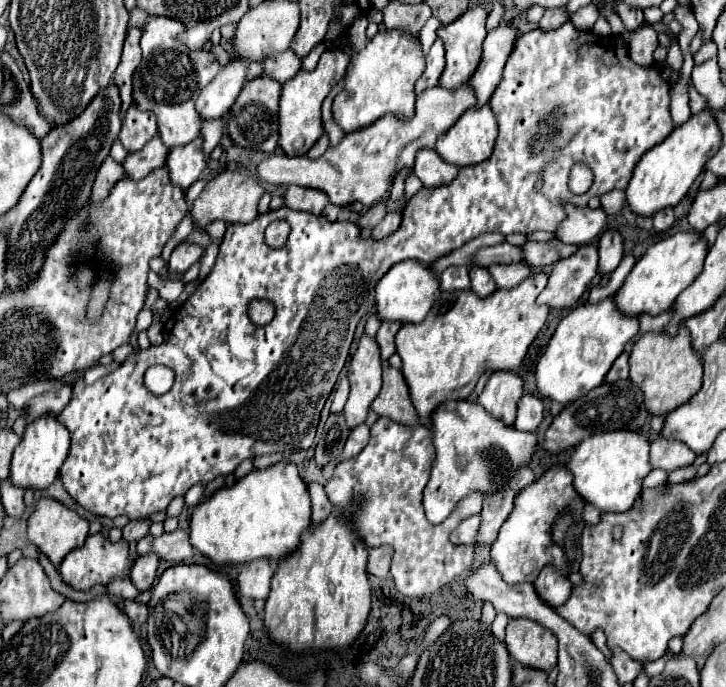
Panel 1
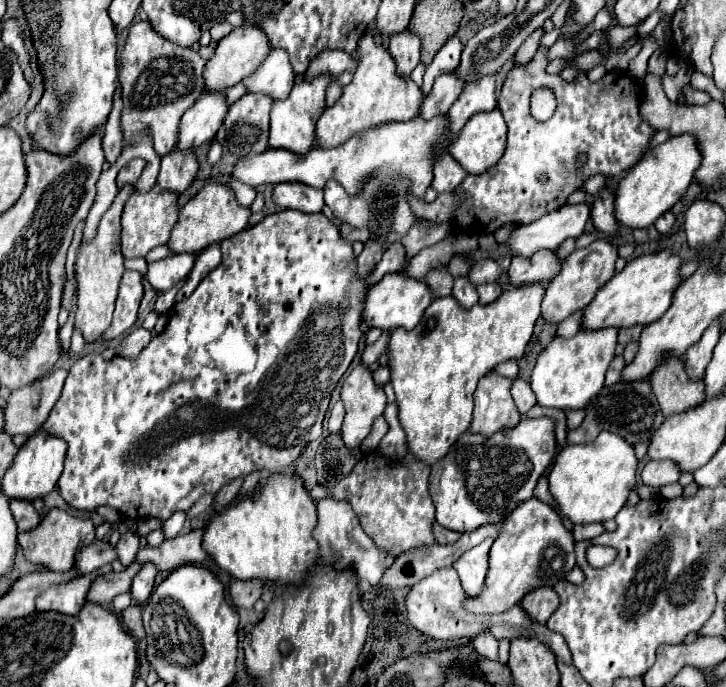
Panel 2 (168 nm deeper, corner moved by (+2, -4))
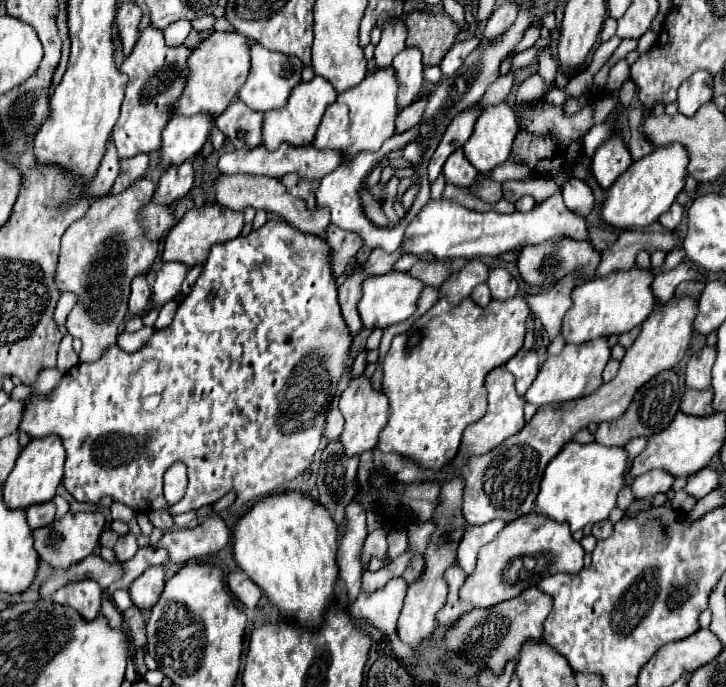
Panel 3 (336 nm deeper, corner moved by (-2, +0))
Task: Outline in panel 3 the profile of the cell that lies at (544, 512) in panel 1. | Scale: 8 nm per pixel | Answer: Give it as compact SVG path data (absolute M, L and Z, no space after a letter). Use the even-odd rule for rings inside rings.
M532 512L506 524L502 532L480 550L476 570L460 586L460 600L472 606L490 608L518 596L548 574L578 574L582 570L582 560L584 548L572 538L568 522L554 522Z

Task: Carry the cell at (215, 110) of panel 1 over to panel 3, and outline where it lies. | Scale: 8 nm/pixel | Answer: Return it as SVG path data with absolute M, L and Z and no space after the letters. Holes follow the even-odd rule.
M172 116L162 130L162 146L158 164L178 166L194 158L204 142L210 138L210 128L214 124L212 116Z

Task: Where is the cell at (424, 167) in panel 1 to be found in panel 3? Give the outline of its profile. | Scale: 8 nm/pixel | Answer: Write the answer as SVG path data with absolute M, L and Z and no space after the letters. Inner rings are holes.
M458 148L448 156L448 160L444 164L444 176L446 176L448 184L470 186L474 182L474 178L478 176L478 170L468 162L462 148Z

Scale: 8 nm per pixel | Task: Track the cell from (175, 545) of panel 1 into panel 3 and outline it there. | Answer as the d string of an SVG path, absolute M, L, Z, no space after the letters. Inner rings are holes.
M214 514L196 528L172 528L166 530L158 542L158 548L168 550L170 562L186 564L208 554L216 554L228 544L230 532L224 520Z

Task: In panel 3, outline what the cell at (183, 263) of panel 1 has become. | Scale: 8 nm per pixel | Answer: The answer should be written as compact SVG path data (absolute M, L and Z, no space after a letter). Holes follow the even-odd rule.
M164 262L156 274L156 282L152 286L154 304L166 304L180 294L180 286L188 274L188 266L180 262Z

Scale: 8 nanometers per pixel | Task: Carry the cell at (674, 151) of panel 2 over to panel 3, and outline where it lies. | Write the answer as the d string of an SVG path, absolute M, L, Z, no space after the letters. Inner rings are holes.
M668 144L664 148L654 148L646 158L632 162L630 168L604 192L602 220L608 226L618 230L646 228L656 222L676 200L678 192L684 186L688 166L688 154L680 144Z

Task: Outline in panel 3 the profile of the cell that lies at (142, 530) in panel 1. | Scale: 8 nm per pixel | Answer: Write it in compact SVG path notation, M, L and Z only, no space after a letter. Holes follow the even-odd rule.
M126 534L126 536L120 536L116 546L114 546L114 554L116 554L116 560L118 562L126 562L130 560L138 550L138 542L132 534Z

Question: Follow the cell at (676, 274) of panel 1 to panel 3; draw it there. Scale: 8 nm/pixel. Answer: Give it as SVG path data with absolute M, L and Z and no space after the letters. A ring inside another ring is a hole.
M638 266L632 272L614 272L606 278L588 280L582 286L572 290L572 308L564 314L562 320L562 338L566 344L584 344L588 340L596 340L602 336L624 334L634 326L640 326L650 312L654 310L652 296L652 270L640 270Z

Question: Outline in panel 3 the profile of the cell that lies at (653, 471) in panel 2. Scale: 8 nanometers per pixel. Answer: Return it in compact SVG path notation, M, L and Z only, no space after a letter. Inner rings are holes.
M652 470L652 472L640 474L638 478L634 478L634 482L632 482L632 494L638 500L650 500L656 494L666 494L670 490L672 482L674 482L674 478L668 476L666 472Z

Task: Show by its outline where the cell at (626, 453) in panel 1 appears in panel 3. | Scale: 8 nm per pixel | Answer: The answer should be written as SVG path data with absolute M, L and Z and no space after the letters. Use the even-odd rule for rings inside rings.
M568 442L564 450L550 460L540 492L536 498L536 512L546 514L556 522L568 520L572 532L584 530L586 526L594 526L610 516L616 506L616 496L624 486L624 472L628 466L628 456L624 448L608 448L598 442L592 444L578 444Z

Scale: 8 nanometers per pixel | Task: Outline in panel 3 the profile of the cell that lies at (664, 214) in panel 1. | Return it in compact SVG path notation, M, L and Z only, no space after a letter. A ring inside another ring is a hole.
M674 202L674 204L670 206L670 210L660 216L660 224L662 224L664 228L668 228L668 230L674 230L674 228L680 224L682 214L684 214L684 208L682 208L678 202Z

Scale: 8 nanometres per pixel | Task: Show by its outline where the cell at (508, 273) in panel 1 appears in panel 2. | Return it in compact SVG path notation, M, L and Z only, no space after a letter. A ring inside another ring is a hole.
M486 258L486 260L480 260L472 266L470 274L468 274L468 280L478 286L478 284L490 284L490 282L498 282L500 276L502 276L502 268L498 266L496 260L492 258Z

